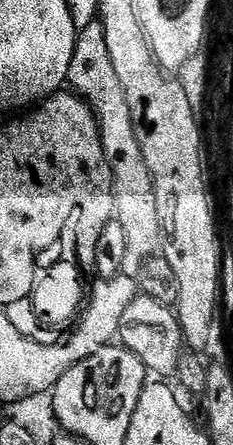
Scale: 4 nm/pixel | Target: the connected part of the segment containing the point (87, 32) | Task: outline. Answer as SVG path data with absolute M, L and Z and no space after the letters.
M100 21L92 22L78 33L68 85L93 107L97 122L101 125L101 143L113 171L115 216L123 224L127 235L127 253L121 273L140 279L145 261L154 257L163 246L159 208L149 165L145 163L145 154L137 139L129 97L125 95L121 77L107 48L107 36Z

